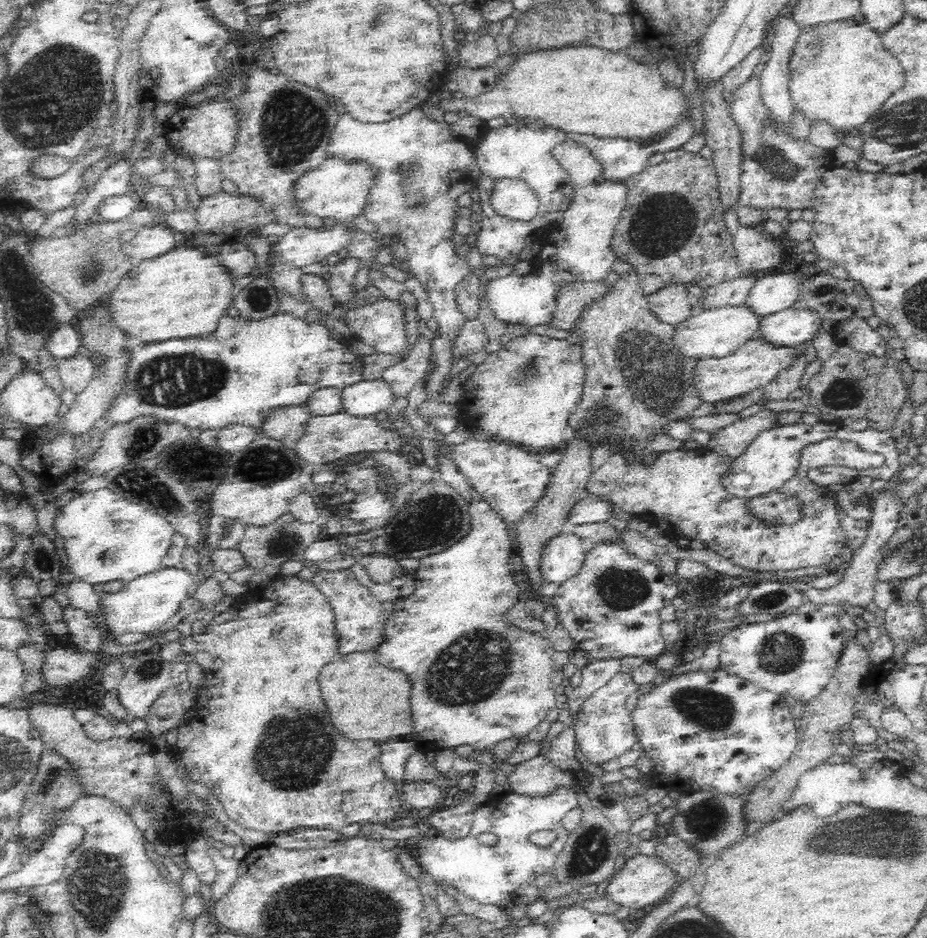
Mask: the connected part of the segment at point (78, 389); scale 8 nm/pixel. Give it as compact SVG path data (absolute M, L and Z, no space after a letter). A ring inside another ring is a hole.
M86 357L57 360L57 370L63 387L76 396L82 394L93 382L93 365Z

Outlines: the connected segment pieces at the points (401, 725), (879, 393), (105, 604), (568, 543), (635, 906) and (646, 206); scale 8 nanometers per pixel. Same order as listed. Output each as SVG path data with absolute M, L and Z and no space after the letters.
M373 650L346 654L326 664L318 676L322 698L332 726L348 740L402 739L412 732L410 684L402 672L386 670L374 660Z
M847 345L838 346L808 382L810 405L846 421L866 418L870 428L890 432L900 410L910 400L910 387L904 383L900 368L899 361L888 356L876 357L854 351Z
M183 567L156 569L148 574L133 578L114 592L103 593L100 597L102 616L107 630L114 636L122 634L142 634L160 630L169 618L179 612L182 603L188 598L188 586L193 575Z
M570 532L550 537L539 554L538 574L543 582L560 584L572 578L582 566L587 545Z
M642 854L632 856L626 861L624 868L616 870L610 878L608 888L605 890L605 897L620 907L631 908L632 911L653 906L662 901L675 888L676 875L670 868L664 867L654 856Z
M684 149L674 150L672 152L666 152L664 154L663 161L656 166L648 166L645 170L642 170L641 174L634 175L633 177L625 180L626 187L628 187L628 198L626 206L622 210L622 214L618 224L616 225L610 250L615 256L628 262L634 268L638 269L641 274L658 274L662 277L665 285L682 284L682 285L696 285L700 288L708 288L722 281L728 282L741 276L741 270L738 268L738 259L734 254L733 247L733 235L728 232L726 225L724 225L724 207L722 207L721 198L719 197L719 180L717 177L717 171L715 170L715 162L713 159L706 159L700 156L698 153L690 153Z

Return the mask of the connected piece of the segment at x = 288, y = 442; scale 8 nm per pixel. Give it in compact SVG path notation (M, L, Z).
M304 405L276 407L269 412L259 429L266 438L277 440L282 442L285 447L292 448L295 440L301 434L302 425L309 418Z

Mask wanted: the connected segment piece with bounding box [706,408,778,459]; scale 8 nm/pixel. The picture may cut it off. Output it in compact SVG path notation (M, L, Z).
M762 408L749 418L736 419L732 424L712 433L706 450L732 459L737 458L743 450L747 449L749 442L758 431L774 426L776 423L778 423L777 413Z

